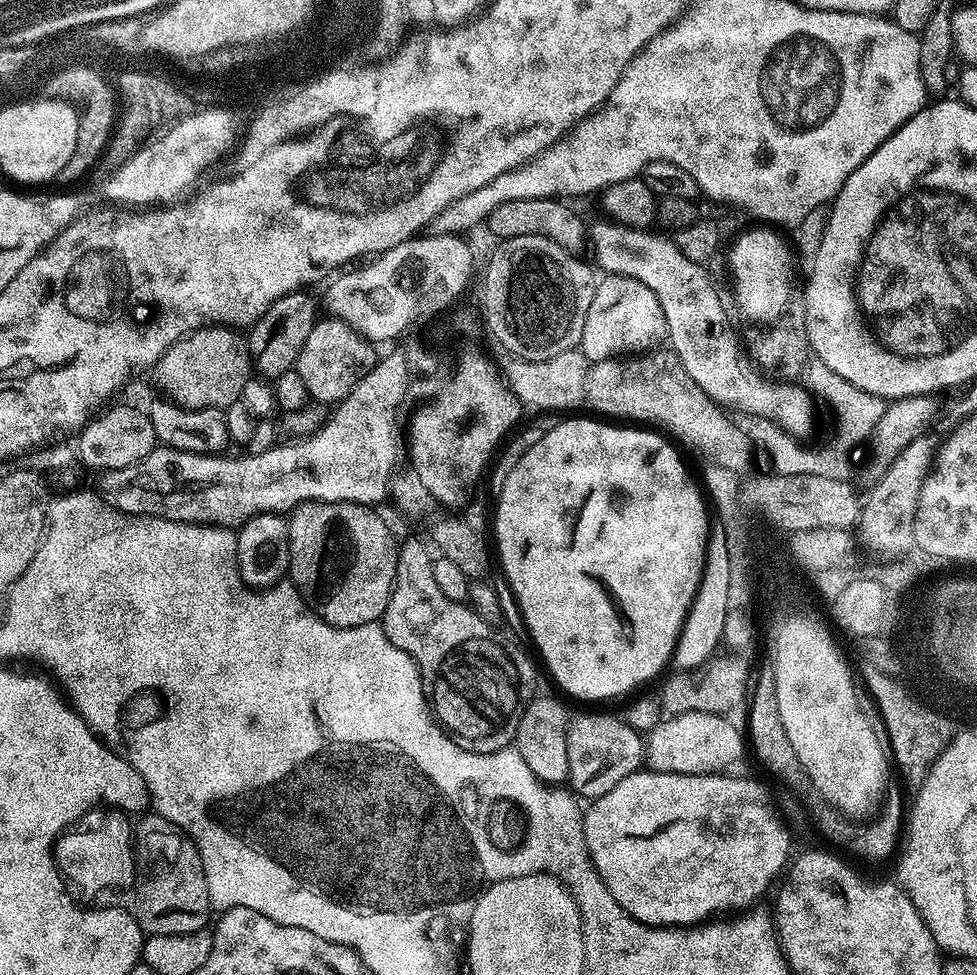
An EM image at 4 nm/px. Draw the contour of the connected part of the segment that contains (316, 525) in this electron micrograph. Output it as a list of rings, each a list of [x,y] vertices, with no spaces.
[[[311,500],[292,509],[287,517],[287,575],[313,613],[335,628],[357,628],[363,624],[377,623],[392,597],[398,566],[398,540],[392,537],[387,522],[376,511],[375,507],[367,504],[327,504],[321,500]]]

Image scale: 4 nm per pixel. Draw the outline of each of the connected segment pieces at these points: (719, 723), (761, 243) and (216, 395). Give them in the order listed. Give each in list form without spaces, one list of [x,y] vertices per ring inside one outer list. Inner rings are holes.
[[[686,713],[661,719],[658,727],[646,736],[646,764],[654,772],[673,772],[691,776],[724,774],[731,764],[746,756],[746,736],[731,724],[727,715]]]
[[[756,226],[744,232],[732,244],[732,253],[728,256],[728,268],[732,271],[734,282],[734,300],[744,304],[748,316],[760,320],[772,318],[784,306],[788,294],[788,282],[798,275],[798,268],[792,261],[792,248],[779,236],[779,231],[768,226]]]
[[[213,326],[200,328],[197,332],[191,332],[183,336],[174,346],[162,354],[162,358],[156,363],[154,375],[160,383],[160,388],[170,400],[181,404],[184,408],[223,408],[225,410],[232,404],[241,403],[243,387],[254,372],[254,359],[252,351],[248,348],[248,341],[243,335],[239,336],[237,329],[232,326]]]

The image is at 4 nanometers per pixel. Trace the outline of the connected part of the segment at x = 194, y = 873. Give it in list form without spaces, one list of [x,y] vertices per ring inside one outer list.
[[[148,815],[134,828],[134,915],[140,923],[140,931],[148,936],[205,931],[209,927],[208,915],[213,915],[214,909],[196,844],[174,827],[165,816]]]

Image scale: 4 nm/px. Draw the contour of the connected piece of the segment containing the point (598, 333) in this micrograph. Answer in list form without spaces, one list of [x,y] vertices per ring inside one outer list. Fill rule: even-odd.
[[[608,274],[596,285],[590,314],[586,314],[579,351],[589,362],[628,358],[633,354],[647,354],[659,349],[665,343],[667,334],[666,314],[662,314],[662,306],[654,293],[629,276]]]

